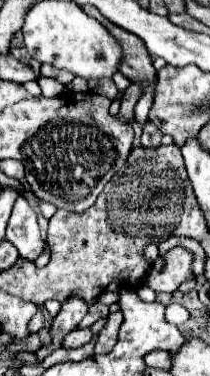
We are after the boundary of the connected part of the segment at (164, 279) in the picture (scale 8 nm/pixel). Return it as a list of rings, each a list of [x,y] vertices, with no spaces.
[[[177,247],[173,251],[169,251],[165,267],[161,271],[151,269],[145,283],[157,293],[173,293],[173,291],[177,291],[177,287],[185,279],[193,279],[191,259],[193,259],[193,255],[183,247]]]

